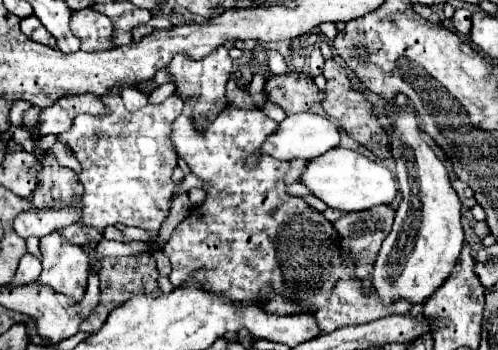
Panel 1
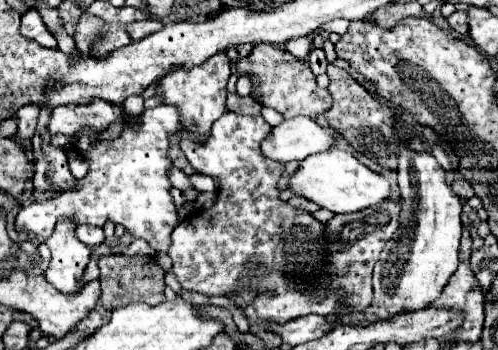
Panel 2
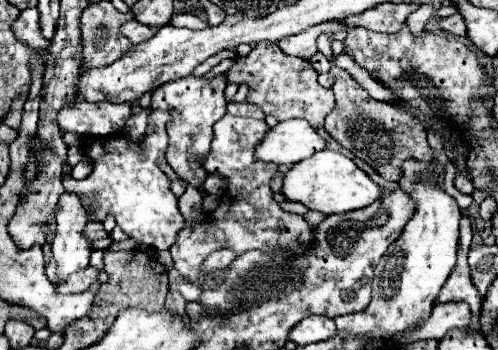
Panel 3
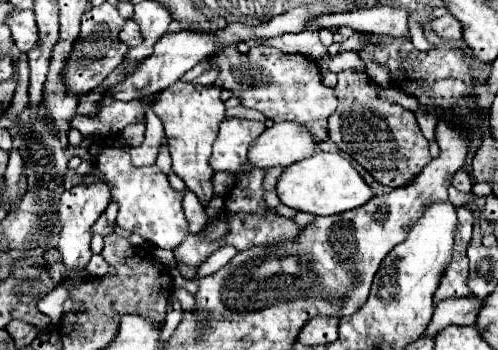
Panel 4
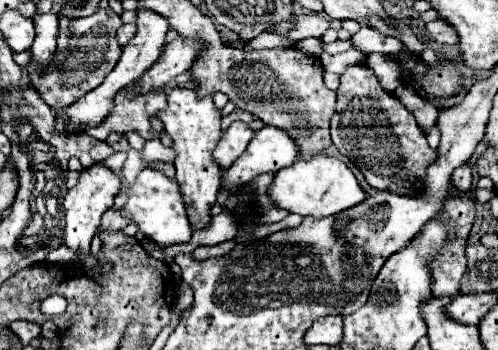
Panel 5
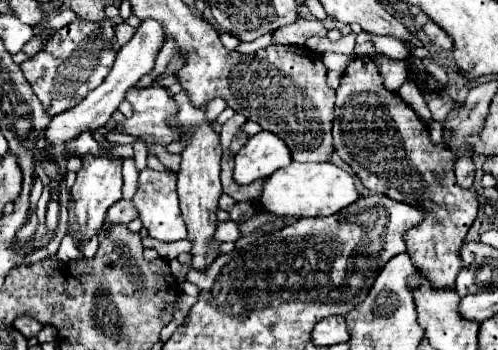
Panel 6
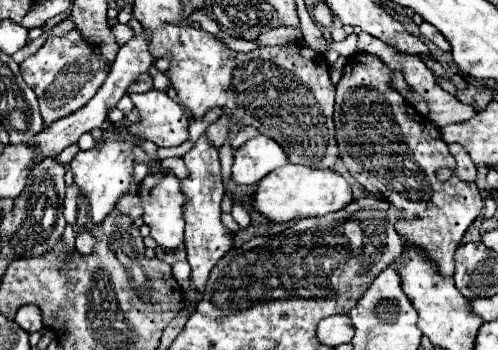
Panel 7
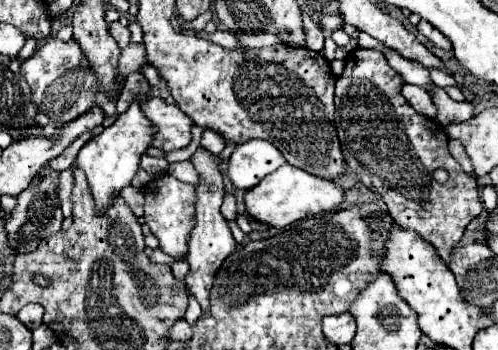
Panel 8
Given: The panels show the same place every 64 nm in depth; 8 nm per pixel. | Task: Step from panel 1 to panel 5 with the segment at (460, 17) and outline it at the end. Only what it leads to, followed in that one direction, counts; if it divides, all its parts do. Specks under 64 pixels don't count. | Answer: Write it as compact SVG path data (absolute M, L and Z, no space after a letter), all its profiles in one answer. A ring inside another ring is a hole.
M434 20L434 22L428 22L426 24L426 30L428 34L440 42L440 44L456 44L458 42L458 34L454 32L452 26L444 24L444 20Z

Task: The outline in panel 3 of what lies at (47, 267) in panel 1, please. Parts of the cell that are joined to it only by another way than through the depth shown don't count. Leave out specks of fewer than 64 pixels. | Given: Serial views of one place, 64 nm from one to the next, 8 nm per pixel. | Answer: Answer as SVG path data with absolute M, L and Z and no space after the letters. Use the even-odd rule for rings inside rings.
M64 192L58 200L56 212L58 230L52 240L52 256L58 264L60 282L64 282L72 272L88 266L90 242L84 238L84 226L88 220L88 208L84 208L80 196L74 192Z

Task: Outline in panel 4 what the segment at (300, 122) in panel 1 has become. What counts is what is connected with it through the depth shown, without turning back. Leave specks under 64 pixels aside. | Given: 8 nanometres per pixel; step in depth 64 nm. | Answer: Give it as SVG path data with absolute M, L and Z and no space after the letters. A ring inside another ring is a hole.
M280 122L266 128L248 150L248 168L290 166L314 154L318 144L298 124Z

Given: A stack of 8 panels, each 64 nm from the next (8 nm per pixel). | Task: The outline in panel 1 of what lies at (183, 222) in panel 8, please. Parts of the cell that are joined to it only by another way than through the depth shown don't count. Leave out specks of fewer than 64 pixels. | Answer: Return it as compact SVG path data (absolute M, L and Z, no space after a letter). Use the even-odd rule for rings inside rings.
M116 94L100 96L102 102L112 110L110 116L78 116L72 128L60 134L60 142L70 146L78 162L82 164L82 174L78 174L84 194L78 204L64 204L60 208L36 208L32 212L22 212L14 220L14 230L22 238L48 236L54 230L70 226L78 220L82 224L94 226L100 232L108 224L136 226L150 232L150 242L158 246L158 230L162 222L170 216L170 202L174 192L174 182L170 180L176 168L176 152L170 144L172 122L182 112L182 102L176 96L168 96L166 102L156 106L144 106L138 112L128 112L122 98Z

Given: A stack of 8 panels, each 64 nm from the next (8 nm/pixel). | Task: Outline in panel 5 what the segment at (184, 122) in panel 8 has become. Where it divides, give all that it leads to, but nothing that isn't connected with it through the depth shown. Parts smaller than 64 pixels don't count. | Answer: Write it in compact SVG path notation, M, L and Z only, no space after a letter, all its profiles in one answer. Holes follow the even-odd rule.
M148 92L148 96L116 96L116 106L112 114L96 128L84 128L86 134L90 134L96 140L106 140L108 134L118 132L118 134L128 134L128 132L138 132L144 140L156 138L156 132L152 130L150 118L156 116L156 112L164 110L164 92Z

